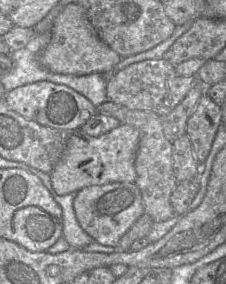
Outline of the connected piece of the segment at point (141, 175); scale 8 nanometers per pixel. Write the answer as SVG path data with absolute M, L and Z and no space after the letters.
M110 101L101 104L97 110L102 114L118 119L121 124L136 128L140 133L135 157L135 184L141 193L144 213L154 223L177 216L170 204L170 196L178 184L172 165L173 143L163 133L161 117L153 112L132 110Z

